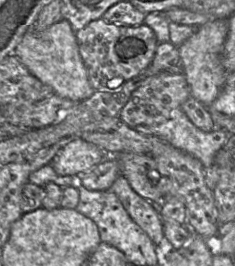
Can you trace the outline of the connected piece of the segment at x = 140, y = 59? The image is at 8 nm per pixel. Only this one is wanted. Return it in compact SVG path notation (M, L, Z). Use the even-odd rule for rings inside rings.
M103 17L88 23L76 37L90 84L96 91L118 89L149 68L159 43L155 32L145 23L128 26L108 22Z

